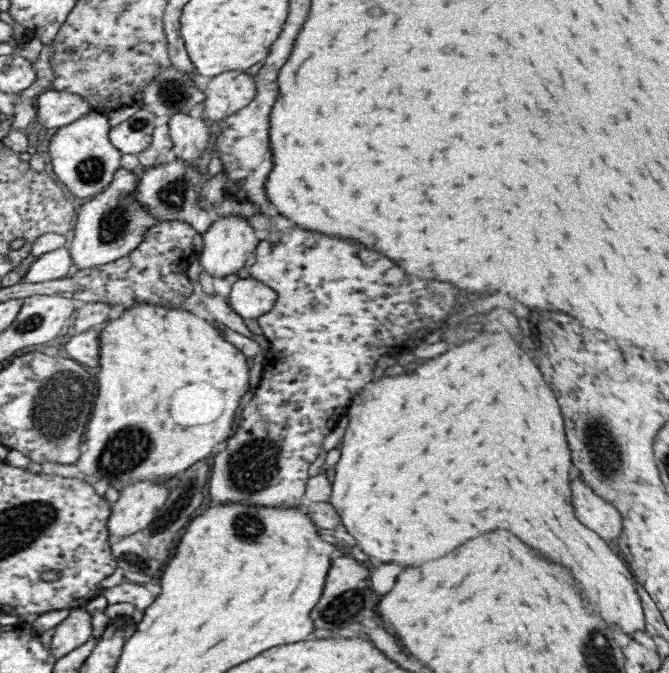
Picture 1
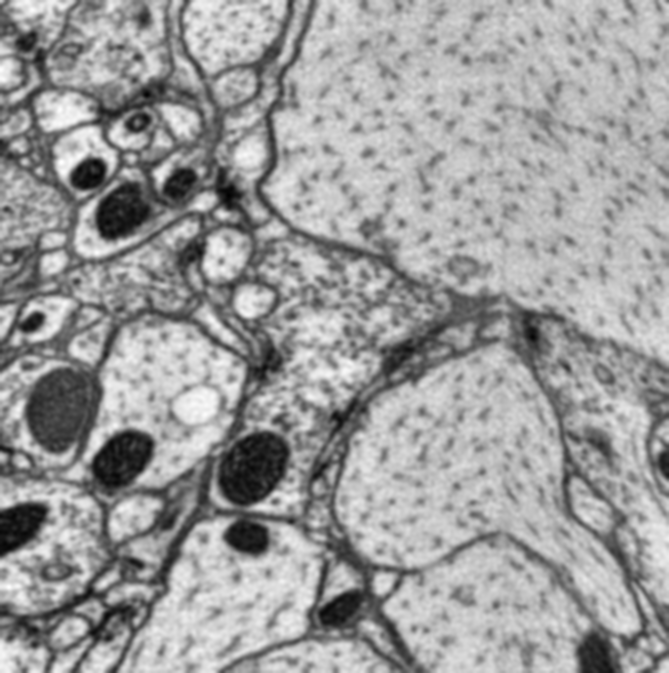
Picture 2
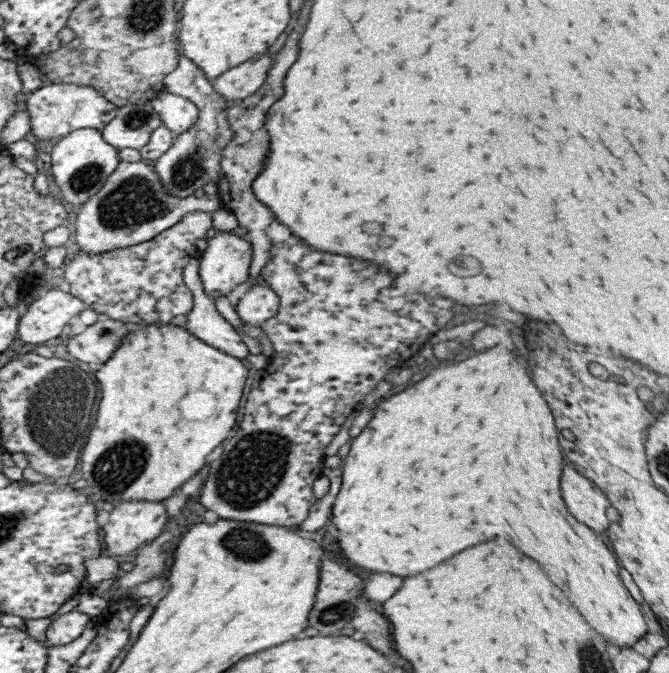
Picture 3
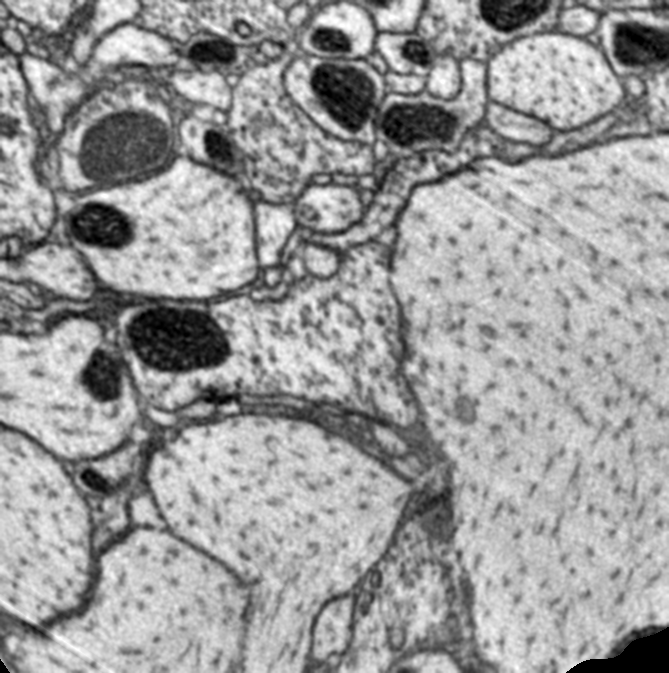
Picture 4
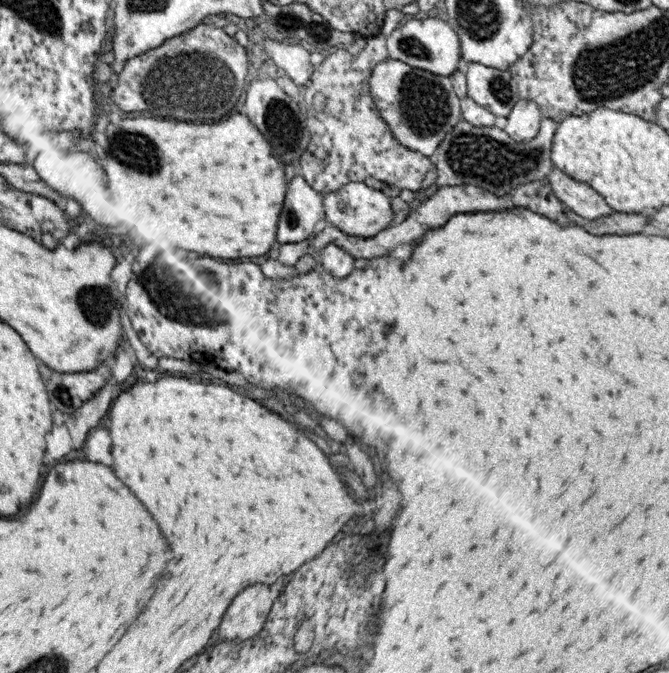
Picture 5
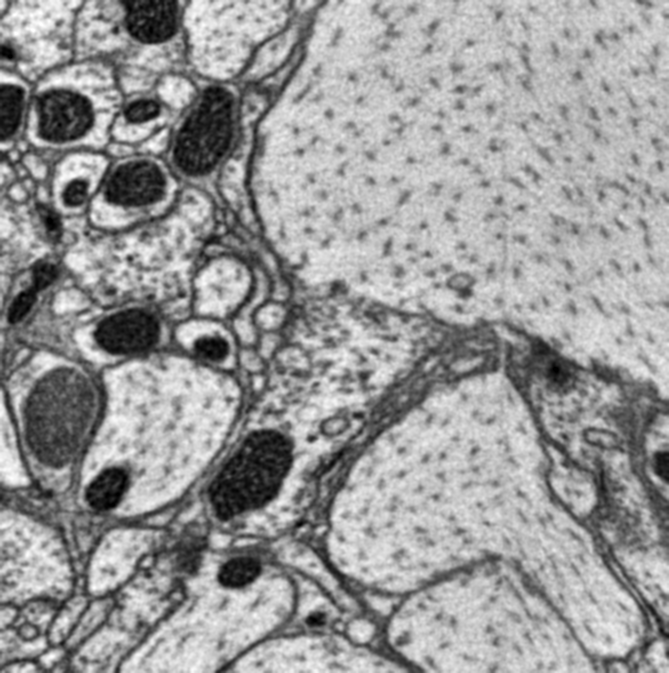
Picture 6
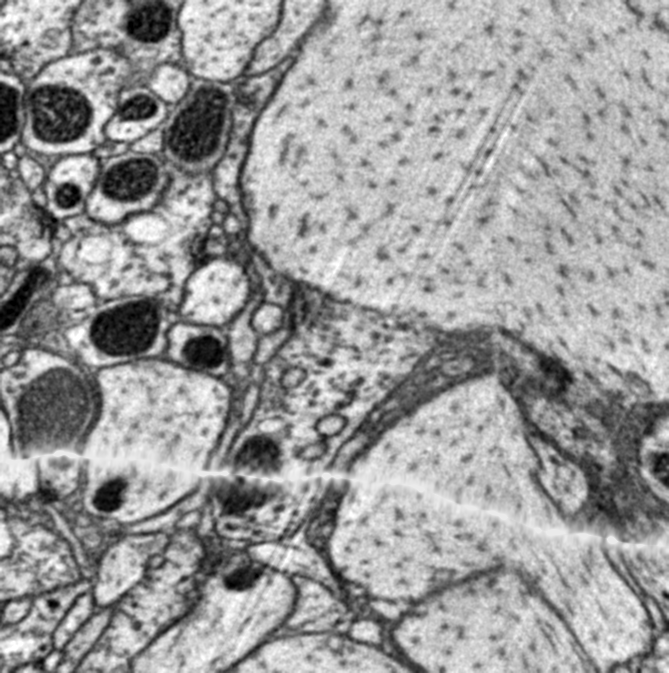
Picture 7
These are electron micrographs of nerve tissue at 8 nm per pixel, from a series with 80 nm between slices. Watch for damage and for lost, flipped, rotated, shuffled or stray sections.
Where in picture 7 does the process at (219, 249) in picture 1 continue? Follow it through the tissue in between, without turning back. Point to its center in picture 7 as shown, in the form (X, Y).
(216, 291)

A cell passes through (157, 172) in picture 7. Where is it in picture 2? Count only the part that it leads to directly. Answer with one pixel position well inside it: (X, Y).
(123, 214)

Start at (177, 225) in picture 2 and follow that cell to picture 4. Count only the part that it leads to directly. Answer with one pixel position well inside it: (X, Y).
(283, 150)

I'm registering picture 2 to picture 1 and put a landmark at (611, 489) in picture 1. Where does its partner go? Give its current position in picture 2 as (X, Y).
(611, 489)

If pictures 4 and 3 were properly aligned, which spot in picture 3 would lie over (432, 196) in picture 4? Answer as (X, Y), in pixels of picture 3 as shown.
(268, 179)

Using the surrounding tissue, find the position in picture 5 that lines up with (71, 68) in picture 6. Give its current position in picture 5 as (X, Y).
(527, 12)

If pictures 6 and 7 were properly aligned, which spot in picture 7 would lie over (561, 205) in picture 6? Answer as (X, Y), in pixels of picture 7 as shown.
(555, 204)

